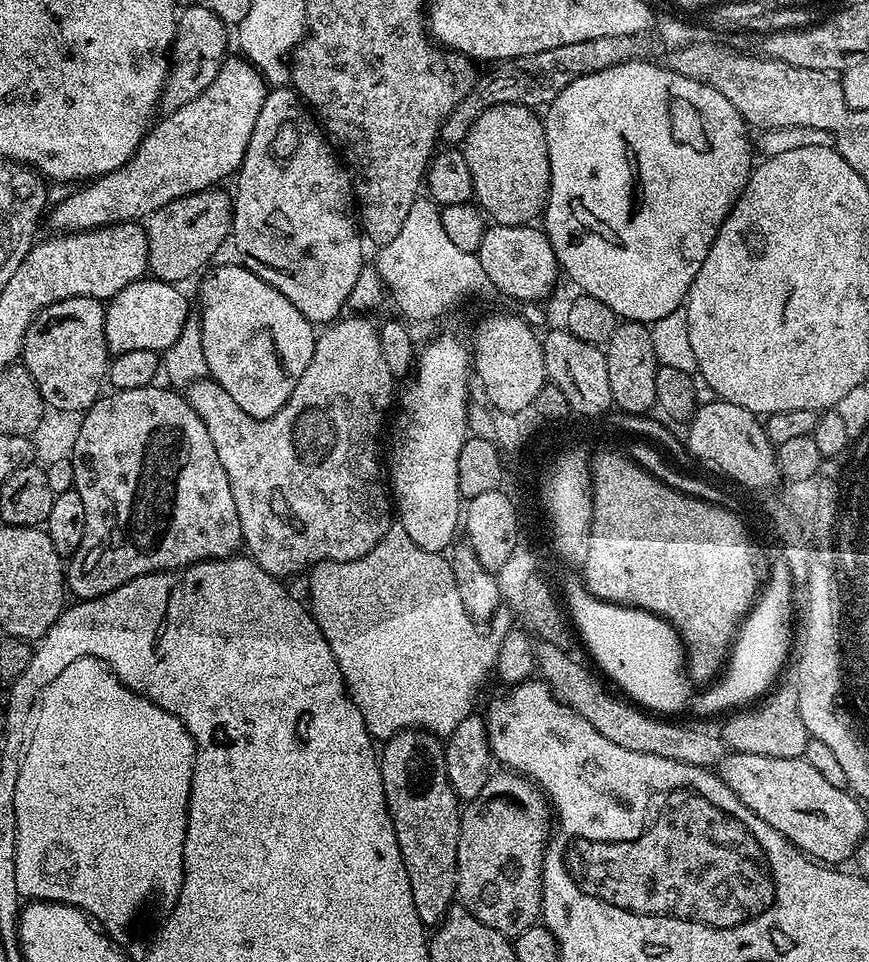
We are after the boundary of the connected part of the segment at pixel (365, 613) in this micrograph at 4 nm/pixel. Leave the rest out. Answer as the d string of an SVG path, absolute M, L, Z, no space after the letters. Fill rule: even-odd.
M398 522L393 523L388 533L380 539L378 546L370 550L362 558L357 560L323 560L311 569L312 581L308 584L308 596L312 599L310 611L316 625L322 630L334 658L338 662L338 670L342 670L344 685L348 688L350 698L354 706L358 706L358 714L366 722L366 730L377 741L383 742L400 732L409 730L423 730L432 733L433 736L446 738L462 722L462 718L473 715L476 699L480 696L480 687L493 673L496 666L497 641L487 640L480 633L481 625L470 618L470 614L462 606L462 597L458 595L458 586L454 586L454 574L452 565L441 553L422 550L422 546L414 546L410 542L410 534Z

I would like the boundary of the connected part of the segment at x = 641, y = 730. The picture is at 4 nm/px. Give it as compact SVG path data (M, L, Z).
M537 643L535 667L538 669L539 679L555 692L563 704L582 714L582 718L586 718L586 722L590 722L590 726L594 726L594 730L602 734L602 738L610 738L614 746L626 746L626 750L638 750L638 754L658 754L658 758L670 758L674 762L686 762L690 766L699 768L711 769L724 759L726 755L724 741L715 731L703 732L700 728L671 724L668 721L671 719L657 718L641 710L635 703L625 702L619 695L611 696L604 689L605 681L595 671L592 673L590 669L583 668L574 657L567 656L568 654L565 649L558 646Z

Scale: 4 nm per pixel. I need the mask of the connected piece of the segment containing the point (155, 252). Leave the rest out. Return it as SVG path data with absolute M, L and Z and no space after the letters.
M217 186L174 198L174 202L166 202L166 206L147 217L148 272L155 279L179 285L180 280L188 280L195 272L203 273L209 267L208 259L223 246L224 240L226 244L232 230L233 197L222 189Z

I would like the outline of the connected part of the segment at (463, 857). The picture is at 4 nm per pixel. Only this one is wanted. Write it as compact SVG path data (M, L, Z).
M511 770L493 771L478 798L467 801L460 814L456 859L459 903L478 922L509 938L537 923L542 916L544 847L553 828L550 805L528 777Z

